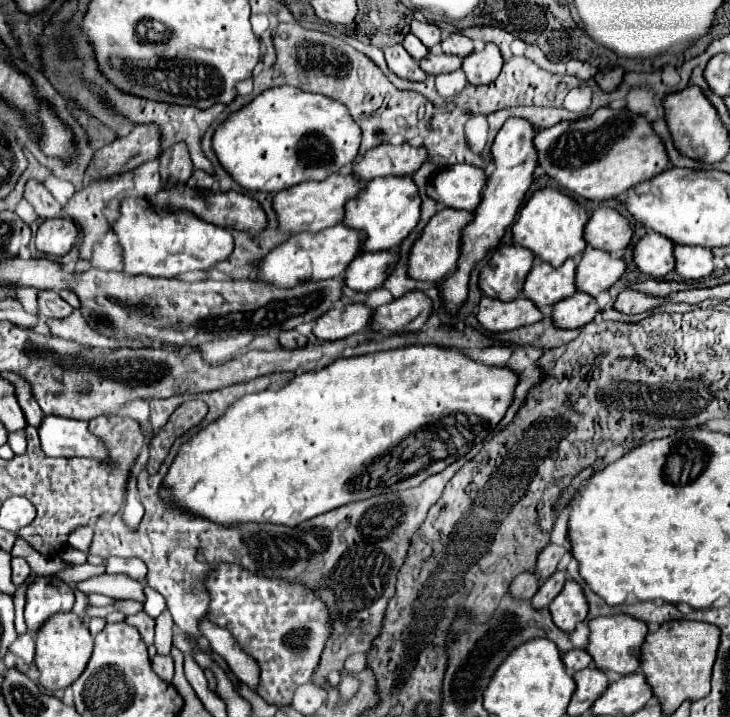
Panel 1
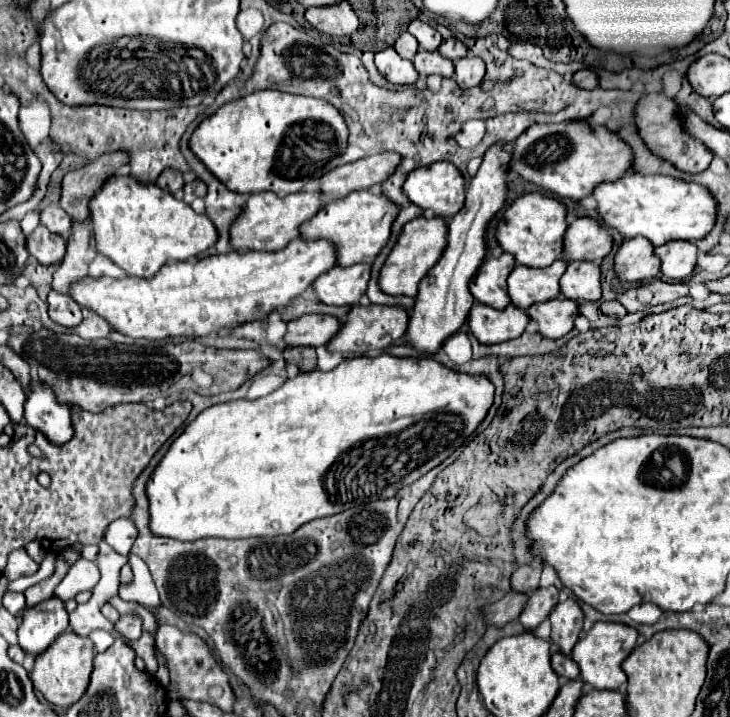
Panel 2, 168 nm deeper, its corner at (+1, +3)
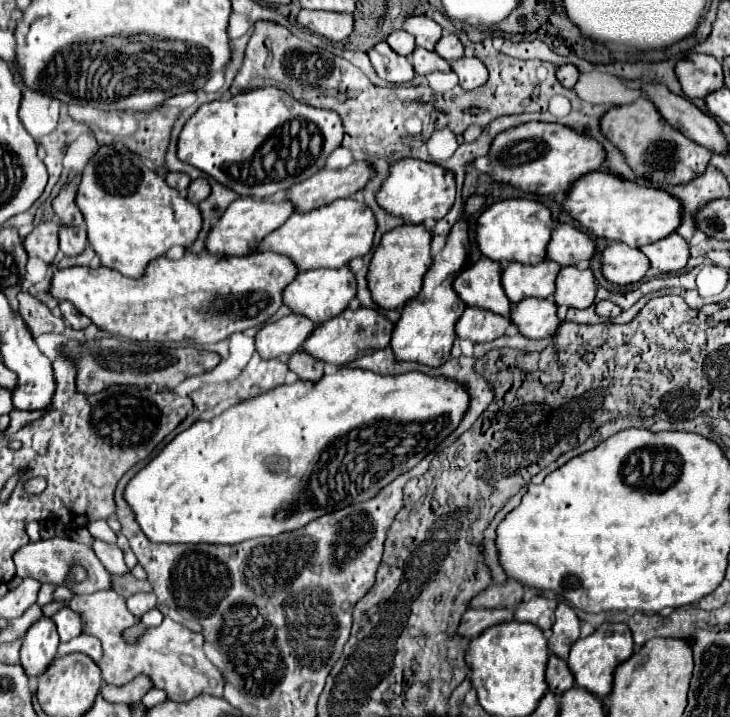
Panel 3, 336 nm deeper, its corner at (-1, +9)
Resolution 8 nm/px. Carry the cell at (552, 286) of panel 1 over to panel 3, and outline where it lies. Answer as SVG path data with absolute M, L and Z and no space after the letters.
M549 259L539 265L509 263L501 275L503 289L513 303L519 303L527 297L547 299L555 293L555 275L559 269L559 263L551 263Z

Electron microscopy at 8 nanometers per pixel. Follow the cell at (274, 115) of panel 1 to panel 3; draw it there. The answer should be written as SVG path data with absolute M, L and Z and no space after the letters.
M259 87L239 93L227 101L211 101L199 107L199 111L185 123L179 135L177 157L205 171L225 187L237 191L241 197L265 199L287 191L291 185L305 181L309 179L309 175L323 169L327 157L341 145L341 141L343 123L337 111L299 103L297 99L289 97L287 91L281 91L277 87Z

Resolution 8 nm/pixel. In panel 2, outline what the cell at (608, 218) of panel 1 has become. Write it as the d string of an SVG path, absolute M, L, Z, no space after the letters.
M581 217L567 227L561 255L565 261L571 259L571 261L601 263L601 259L609 251L611 251L611 235L599 221Z

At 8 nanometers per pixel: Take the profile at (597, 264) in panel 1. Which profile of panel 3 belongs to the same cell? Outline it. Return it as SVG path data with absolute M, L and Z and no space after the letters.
M577 265L563 267L555 279L555 285L557 289L553 299L557 305L585 309L595 301L597 283L589 267L587 269L581 269Z

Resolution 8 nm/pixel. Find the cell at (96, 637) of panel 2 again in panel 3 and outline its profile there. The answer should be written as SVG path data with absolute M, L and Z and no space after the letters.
M81 633L79 637L71 639L69 643L61 643L59 645L59 655L69 655L73 651L85 653L89 655L93 661L99 661L103 657L103 649L101 649L101 641L89 633Z

